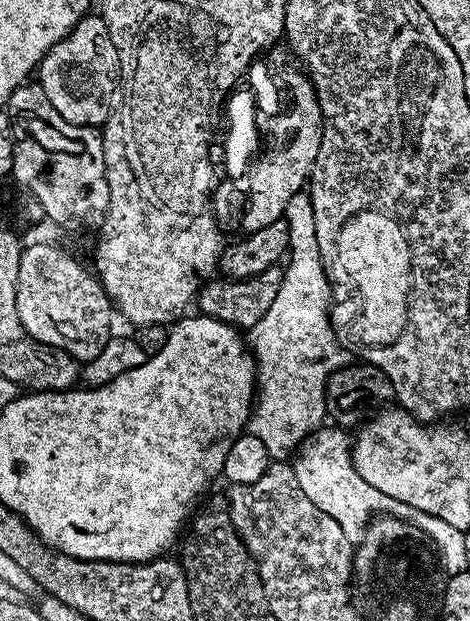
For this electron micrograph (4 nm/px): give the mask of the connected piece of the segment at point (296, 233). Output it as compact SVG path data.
M303 192L288 200L284 221L288 224L290 248L280 292L276 292L276 300L272 300L272 308L268 308L265 318L248 331L248 346L256 363L256 397L248 430L264 440L264 448L268 448L274 460L289 459L306 436L323 425L327 417L326 379L332 370L329 360L318 358L314 351L313 334L321 332L321 324L314 318L298 323L290 319L305 310L325 311L332 294L327 267L326 270L322 267L322 250L314 235L320 222L313 218L309 193Z

